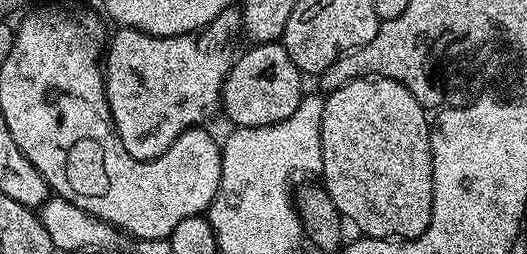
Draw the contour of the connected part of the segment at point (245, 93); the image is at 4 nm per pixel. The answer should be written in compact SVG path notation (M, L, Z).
M279 41L262 42L249 45L249 47L245 54L243 51L237 57L224 81L224 91L220 94L223 117L228 117L233 127L241 127L274 125L294 116L294 108L298 108L300 99L306 93L302 71L296 67L294 60L290 60L286 48Z

